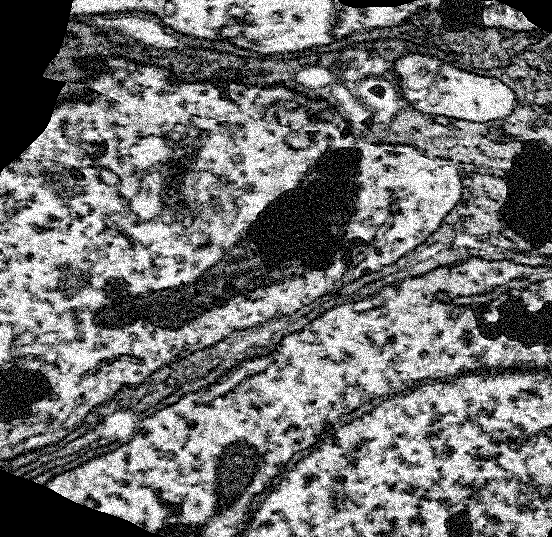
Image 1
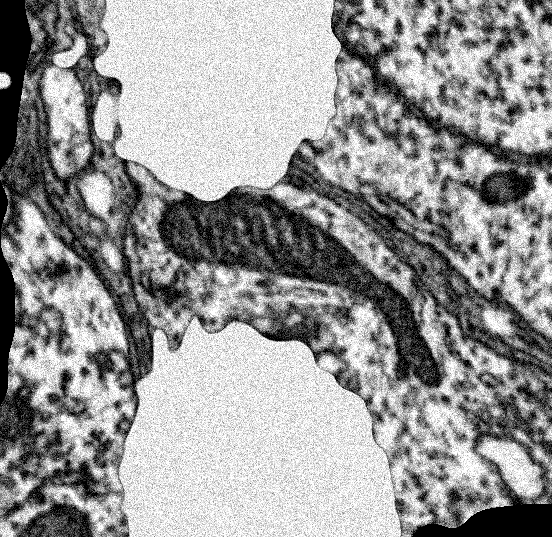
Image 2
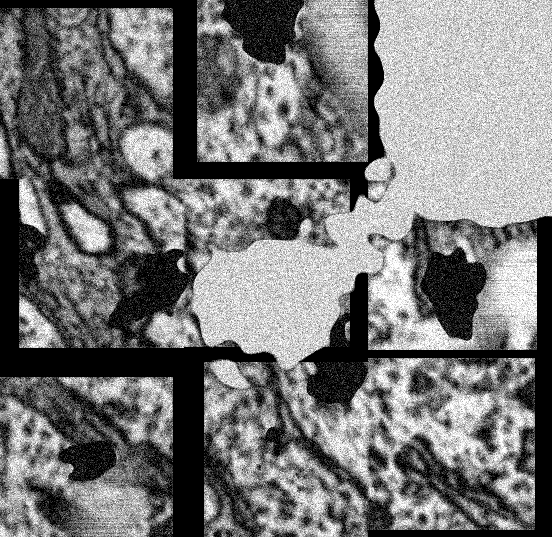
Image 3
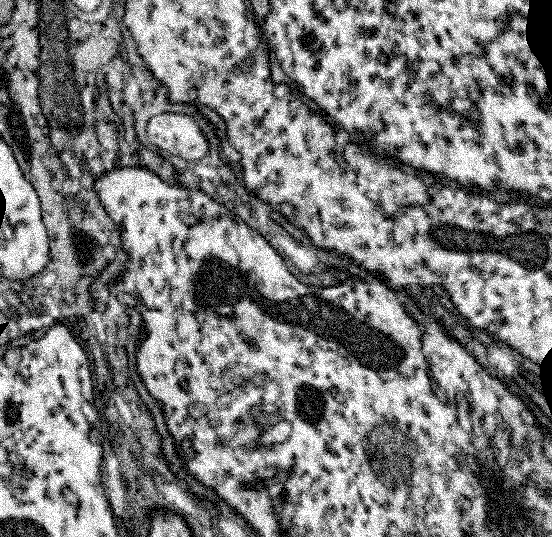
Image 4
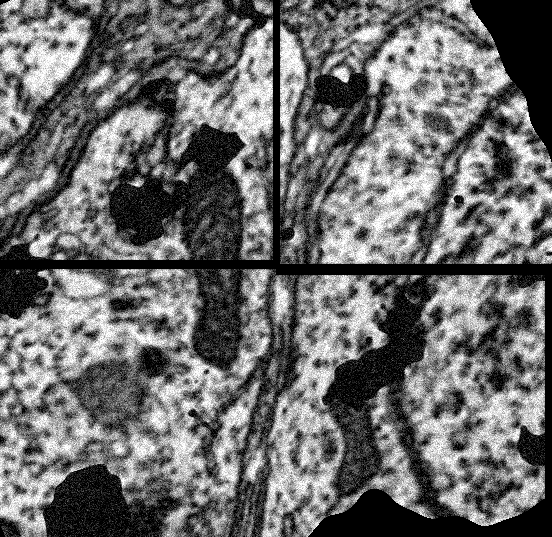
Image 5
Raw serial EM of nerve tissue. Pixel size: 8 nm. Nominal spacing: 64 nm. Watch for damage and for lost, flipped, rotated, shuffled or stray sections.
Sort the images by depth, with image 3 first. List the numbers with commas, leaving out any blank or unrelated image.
3, 4, 5, 1, 2

